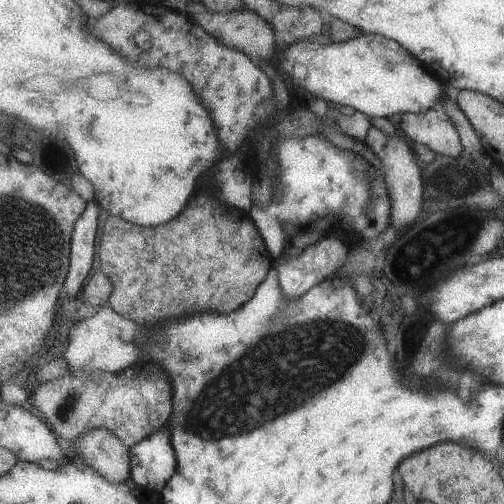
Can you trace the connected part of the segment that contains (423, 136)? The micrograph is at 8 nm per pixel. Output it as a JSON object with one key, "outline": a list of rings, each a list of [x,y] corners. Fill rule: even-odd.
{"outline":[[[433,107],[423,114],[403,113],[400,128],[406,138],[427,145],[437,155],[457,158],[465,151],[454,120],[440,107]]]}

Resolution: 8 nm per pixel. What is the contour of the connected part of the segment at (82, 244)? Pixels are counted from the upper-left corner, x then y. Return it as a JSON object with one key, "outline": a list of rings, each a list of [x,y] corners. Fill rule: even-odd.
{"outline":[[[89,202],[83,216],[75,224],[70,274],[64,286],[64,296],[77,296],[83,282],[95,264],[95,242],[99,232],[99,211],[95,202]]]}

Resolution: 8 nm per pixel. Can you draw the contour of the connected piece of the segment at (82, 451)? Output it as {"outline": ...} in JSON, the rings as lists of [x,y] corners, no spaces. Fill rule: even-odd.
{"outline":[[[95,428],[85,432],[73,442],[73,448],[77,450],[77,459],[81,458],[85,464],[88,464],[97,470],[101,476],[106,476],[107,480],[114,483],[122,483],[131,477],[131,449],[116,434],[107,428]]]}

